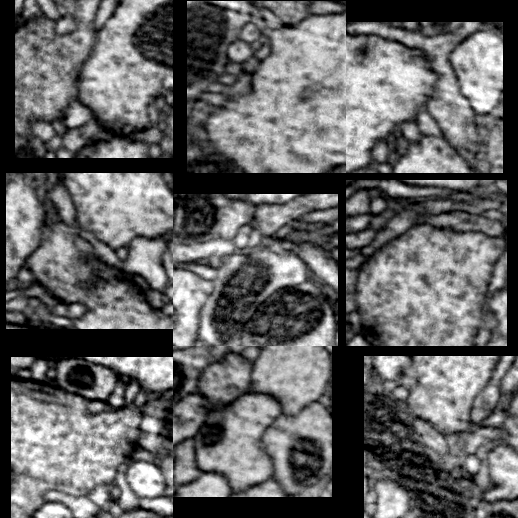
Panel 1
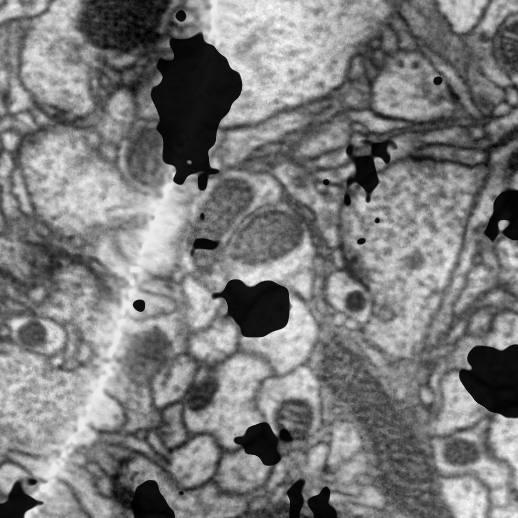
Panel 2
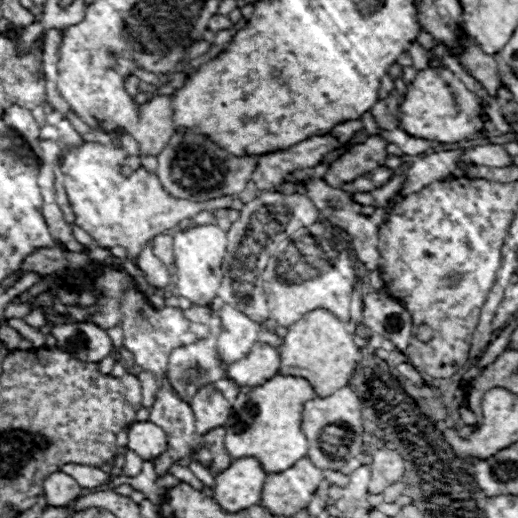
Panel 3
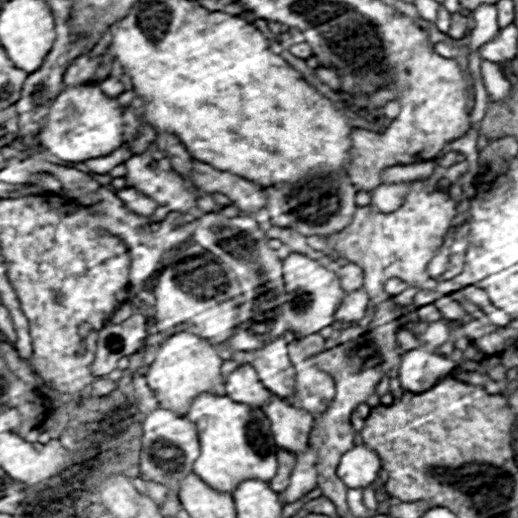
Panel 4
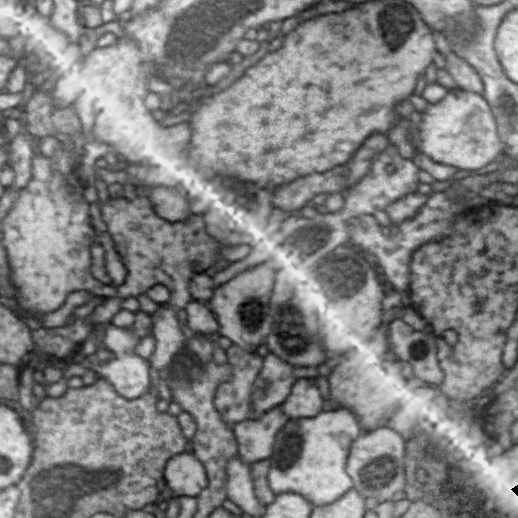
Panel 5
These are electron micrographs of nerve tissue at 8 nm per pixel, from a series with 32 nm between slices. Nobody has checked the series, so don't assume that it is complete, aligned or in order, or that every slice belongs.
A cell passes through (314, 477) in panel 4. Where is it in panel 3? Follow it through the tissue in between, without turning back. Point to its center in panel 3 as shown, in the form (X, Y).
(204, 456)

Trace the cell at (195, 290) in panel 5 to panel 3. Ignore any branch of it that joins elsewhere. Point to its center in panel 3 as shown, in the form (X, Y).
(162, 244)

